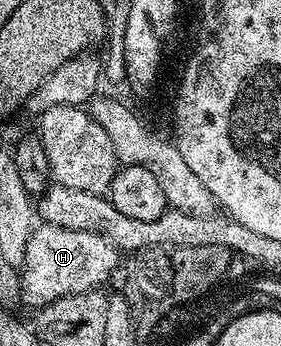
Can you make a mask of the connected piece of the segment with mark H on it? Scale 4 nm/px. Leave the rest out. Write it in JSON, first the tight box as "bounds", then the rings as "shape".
{"bounds":[20,225,119,308],"shape":[[[39,225],[28,240],[24,265],[20,270],[22,302],[41,308],[69,294],[88,292],[89,286],[113,276],[110,270],[119,266],[118,257],[118,247],[96,232],[72,232],[59,226]]]}

